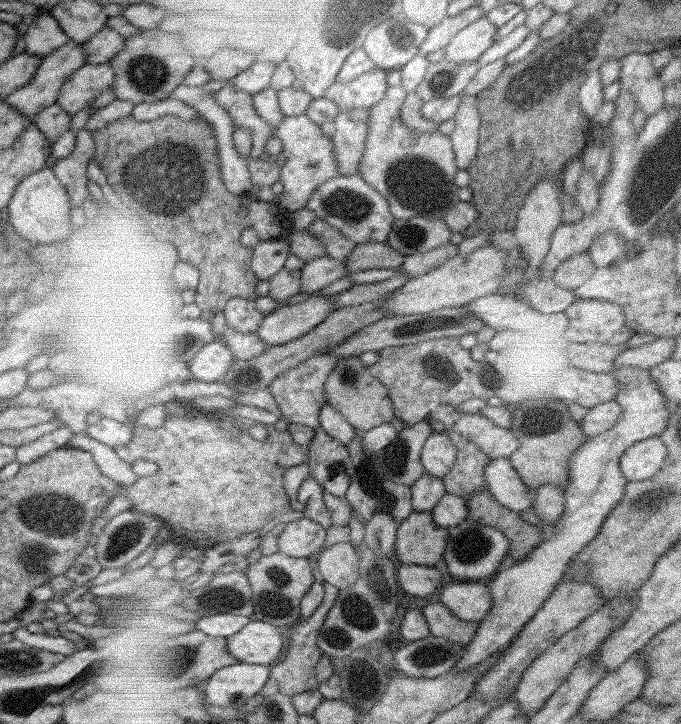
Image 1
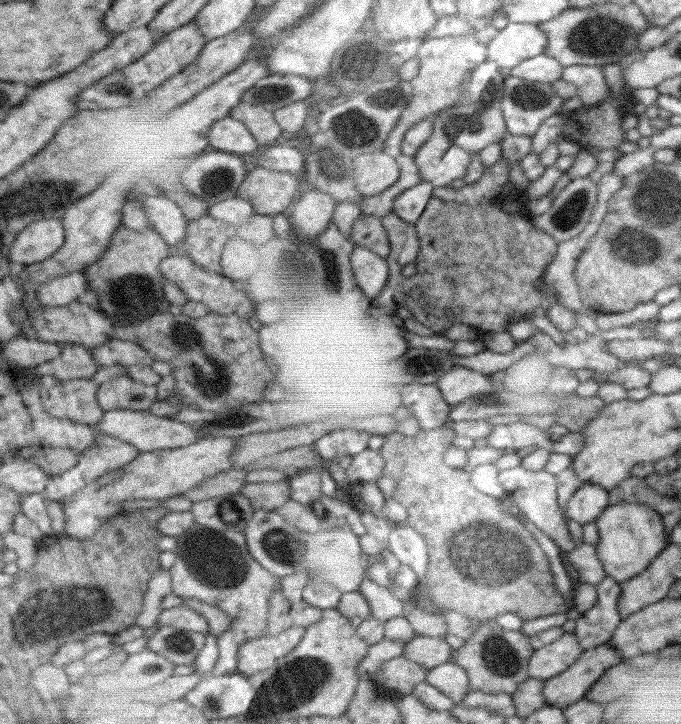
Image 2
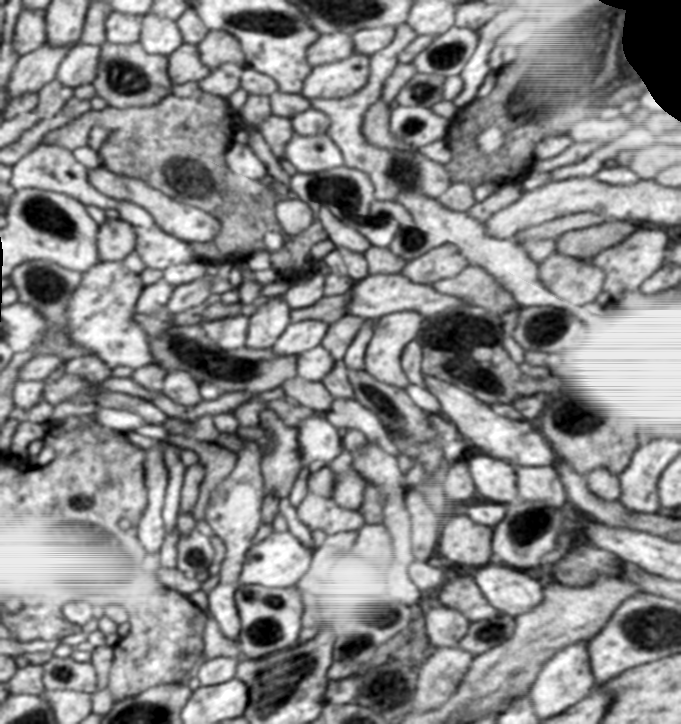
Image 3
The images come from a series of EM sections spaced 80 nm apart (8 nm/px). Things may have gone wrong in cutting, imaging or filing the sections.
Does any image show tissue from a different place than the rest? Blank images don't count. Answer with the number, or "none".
none

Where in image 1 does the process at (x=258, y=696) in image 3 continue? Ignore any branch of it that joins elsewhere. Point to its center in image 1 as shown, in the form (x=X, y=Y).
(x=301, y=671)

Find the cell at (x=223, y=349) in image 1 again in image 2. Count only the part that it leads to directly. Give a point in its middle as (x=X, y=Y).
(x=460, y=382)

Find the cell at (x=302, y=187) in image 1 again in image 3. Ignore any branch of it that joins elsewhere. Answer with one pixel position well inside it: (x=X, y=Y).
(x=304, y=154)

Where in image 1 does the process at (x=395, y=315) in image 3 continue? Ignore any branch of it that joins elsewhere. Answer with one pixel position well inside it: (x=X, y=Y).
(x=365, y=404)

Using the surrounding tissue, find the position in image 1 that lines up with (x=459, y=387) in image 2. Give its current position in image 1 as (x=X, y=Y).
(x=202, y=358)

